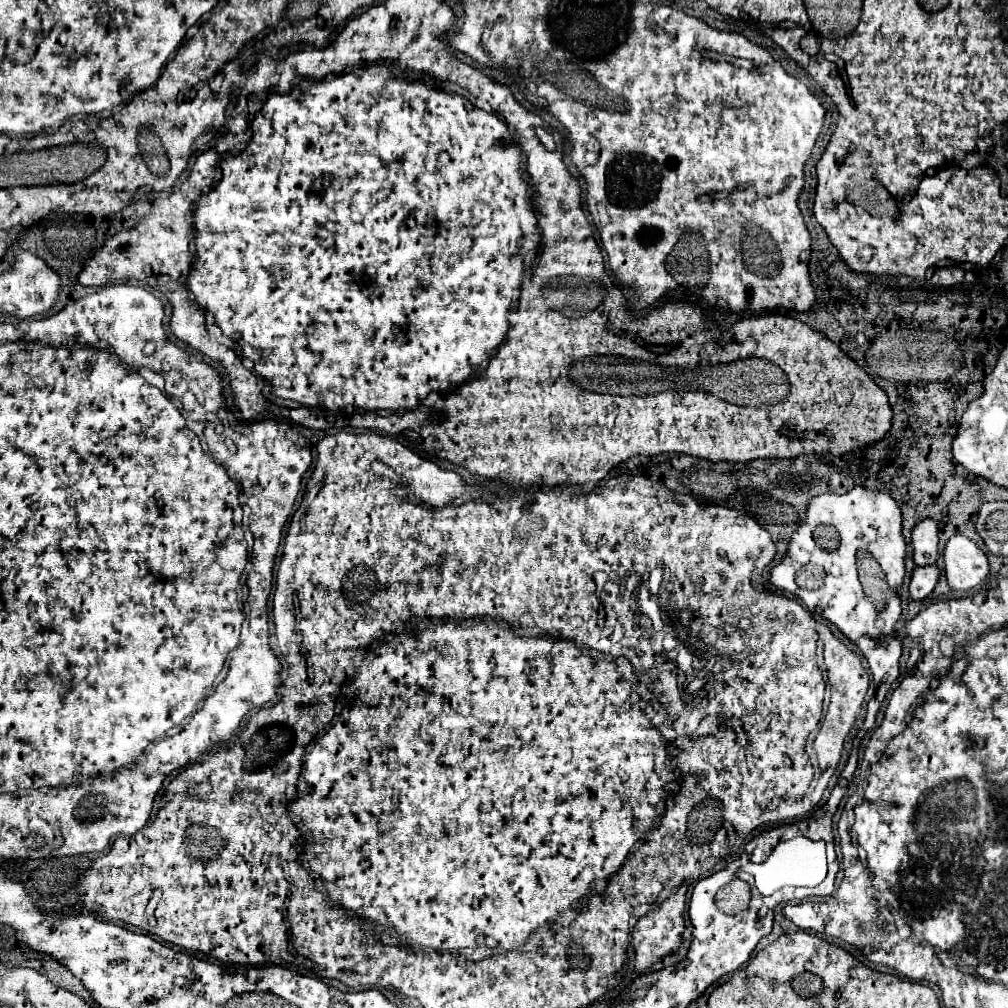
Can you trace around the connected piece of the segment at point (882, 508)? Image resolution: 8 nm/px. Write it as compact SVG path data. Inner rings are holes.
M855 486L845 494L819 494L809 500L805 518L789 540L785 558L771 570L771 584L779 590L795 594L811 612L819 612L825 620L835 624L849 642L853 642L869 662L877 692L867 704L867 716L863 728L857 732L849 759L841 772L840 779L852 780L858 765L858 748L863 736L875 726L875 714L885 700L891 684L899 676L899 644L879 644L885 634L893 634L893 626L901 616L901 600L897 596L887 598L879 610L877 600L869 600L857 578L855 554L857 550L879 552L879 564L889 570L887 584L893 592L899 590L905 574L905 540L901 536L901 510L887 492L867 490ZM891 580L895 584L891 584ZM895 646L895 650L893 650Z

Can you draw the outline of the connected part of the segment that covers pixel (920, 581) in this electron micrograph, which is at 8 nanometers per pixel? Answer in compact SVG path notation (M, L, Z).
M923 566L923 568L915 568L913 576L911 576L911 584L909 584L909 596L911 600L923 600L931 594L931 590L935 588L939 578L939 570L937 566Z

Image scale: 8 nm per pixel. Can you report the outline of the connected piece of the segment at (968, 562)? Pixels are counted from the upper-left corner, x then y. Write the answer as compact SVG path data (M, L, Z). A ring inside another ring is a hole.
M951 536L945 552L945 576L951 590L971 590L989 574L989 562L981 548L967 536Z

